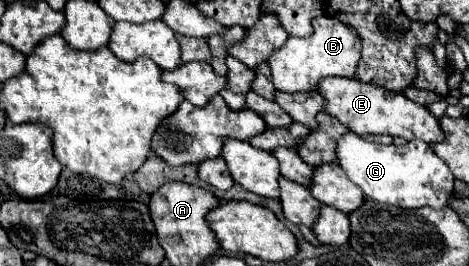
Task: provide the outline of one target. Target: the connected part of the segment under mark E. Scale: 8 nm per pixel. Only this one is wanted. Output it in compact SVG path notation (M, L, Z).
M322 78L318 84L318 92L324 98L324 112L338 118L350 132L358 136L366 134L388 134L400 136L406 140L424 140L428 144L444 140L444 132L440 132L438 118L434 118L424 106L408 100L400 92L388 92L380 86L360 82L356 78Z

